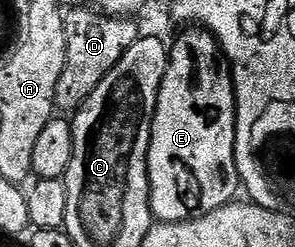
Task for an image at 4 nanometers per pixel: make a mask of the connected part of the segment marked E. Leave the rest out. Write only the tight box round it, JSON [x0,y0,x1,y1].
[148,29,242,223]

